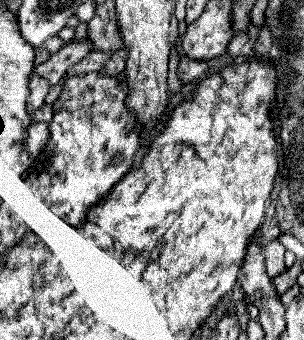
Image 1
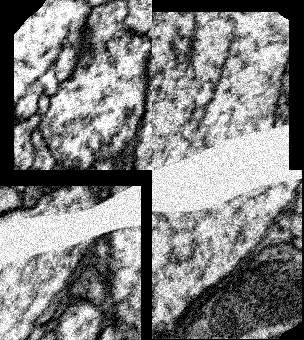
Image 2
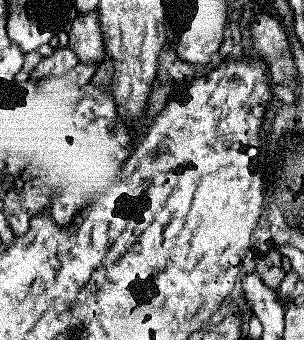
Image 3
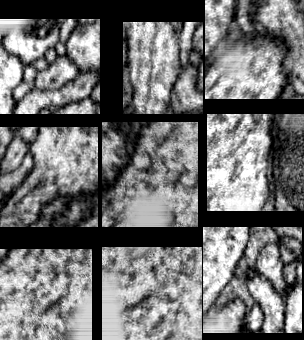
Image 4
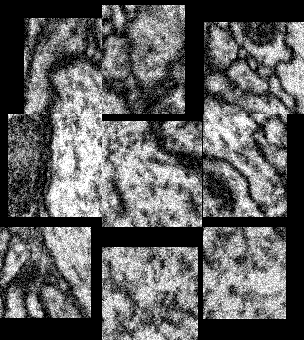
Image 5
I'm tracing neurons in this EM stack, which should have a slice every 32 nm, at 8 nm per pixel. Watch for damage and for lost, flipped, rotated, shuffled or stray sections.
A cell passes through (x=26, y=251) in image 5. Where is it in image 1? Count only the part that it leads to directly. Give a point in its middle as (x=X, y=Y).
(x=274, y=257)

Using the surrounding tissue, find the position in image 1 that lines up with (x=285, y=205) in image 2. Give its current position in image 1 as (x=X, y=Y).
(x=245, y=257)

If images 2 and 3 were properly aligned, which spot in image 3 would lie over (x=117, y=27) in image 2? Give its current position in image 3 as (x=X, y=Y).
(x=33, y=212)

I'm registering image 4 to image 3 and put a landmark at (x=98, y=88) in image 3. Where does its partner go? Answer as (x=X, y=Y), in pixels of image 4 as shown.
(x=94, y=104)

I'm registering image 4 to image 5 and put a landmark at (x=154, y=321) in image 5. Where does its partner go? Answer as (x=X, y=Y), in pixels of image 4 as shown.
(x=131, y=313)

